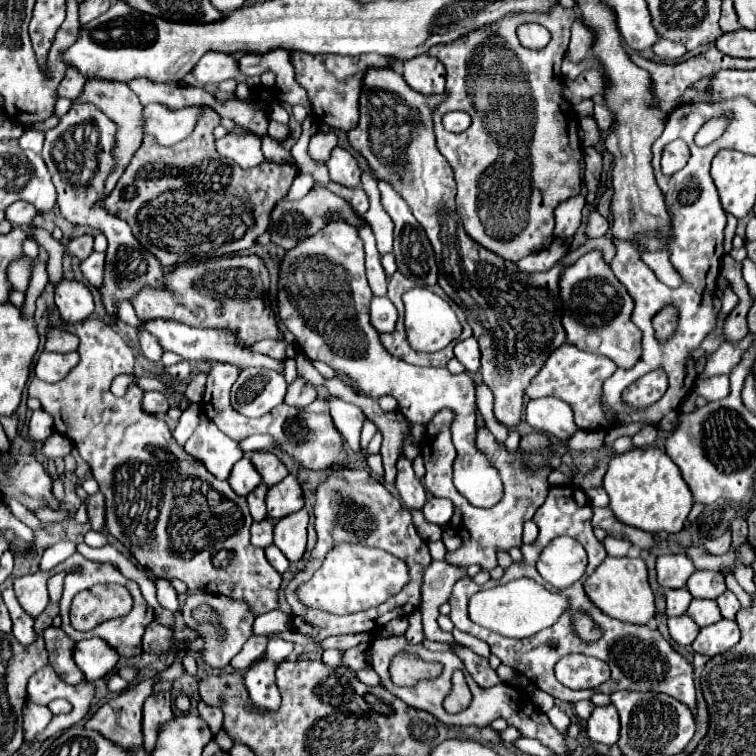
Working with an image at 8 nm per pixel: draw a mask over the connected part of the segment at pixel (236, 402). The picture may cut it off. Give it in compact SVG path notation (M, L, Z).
M247 368L233 384L231 406L247 418L259 418L283 404L285 394L287 382L281 374L265 368Z

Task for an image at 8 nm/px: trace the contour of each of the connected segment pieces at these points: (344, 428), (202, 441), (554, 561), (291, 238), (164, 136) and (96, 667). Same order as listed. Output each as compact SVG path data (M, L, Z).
M317 386L317 394L319 394L321 400L325 400L325 402L329 404L331 418L333 418L337 430L339 430L339 432L343 434L343 438L347 440L349 448L351 448L355 454L361 454L361 448L359 448L359 432L361 432L365 414L363 414L357 406L341 400L341 398L337 398L337 396L333 396L333 394L329 394L329 390L327 390L325 386Z
M199 420L193 436L187 440L185 450L199 458L205 468L219 480L227 480L233 464L241 460L243 450L227 434L223 434L213 422Z
M569 536L555 538L543 550L537 562L539 574L553 588L565 590L575 584L587 568L587 552L576 539Z
M313 186L303 200L281 200L281 202L275 204L275 208L271 210L271 220L275 222L275 226L271 230L271 242L285 248L285 250L295 248L303 238L319 232L325 226L327 212L339 212L341 218L345 218L349 224L353 224L357 228L363 224L363 220L351 210L349 202L335 196L333 192L329 192L323 186Z
M149 104L143 110L145 134L153 134L163 146L177 144L191 134L203 108L205 106L187 106L181 110L169 110L161 104Z
M89 638L89 640L77 642L73 658L87 680L99 680L109 672L113 672L119 660L119 654L105 640Z

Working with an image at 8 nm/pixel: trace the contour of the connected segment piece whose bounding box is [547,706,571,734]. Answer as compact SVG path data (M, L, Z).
M553 706L553 708L547 712L547 716L549 716L551 724L553 724L561 734L567 732L567 726L571 724L571 720L569 720L569 716L567 716L563 710L559 710L557 706Z

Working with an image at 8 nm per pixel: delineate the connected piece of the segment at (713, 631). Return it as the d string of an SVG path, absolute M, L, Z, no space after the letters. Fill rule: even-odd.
M719 620L707 628L701 628L697 640L693 642L693 650L707 656L725 654L739 642L739 628L735 620Z

